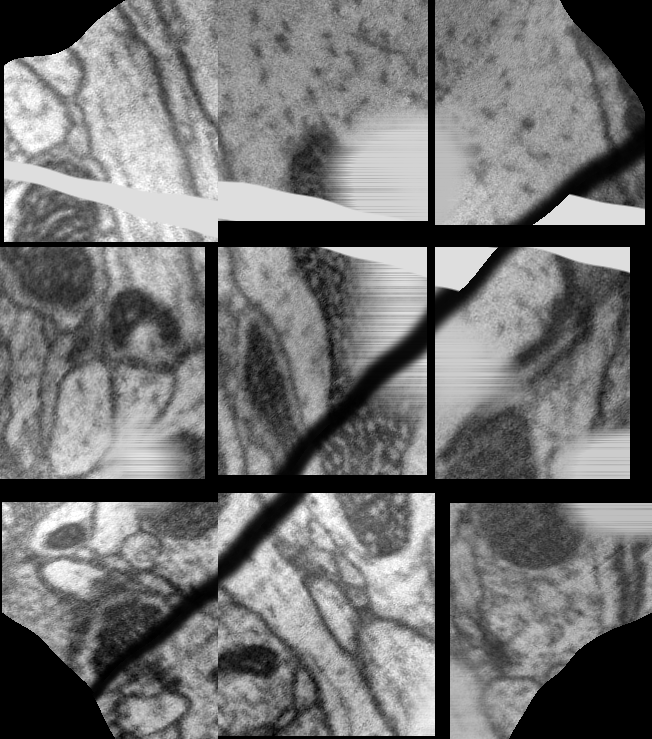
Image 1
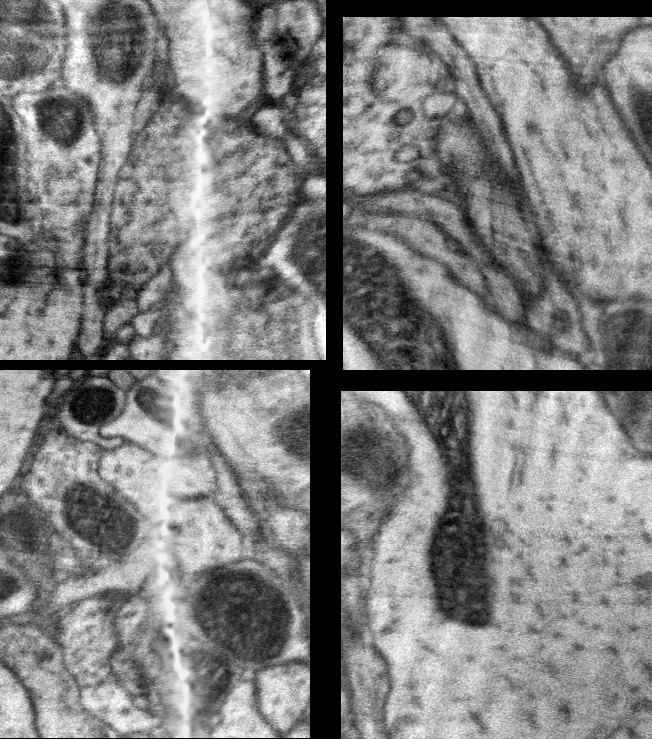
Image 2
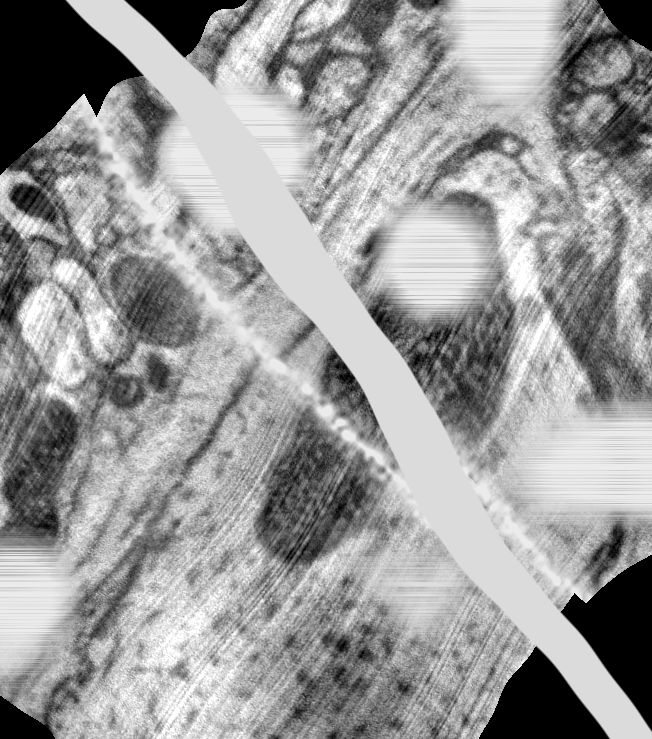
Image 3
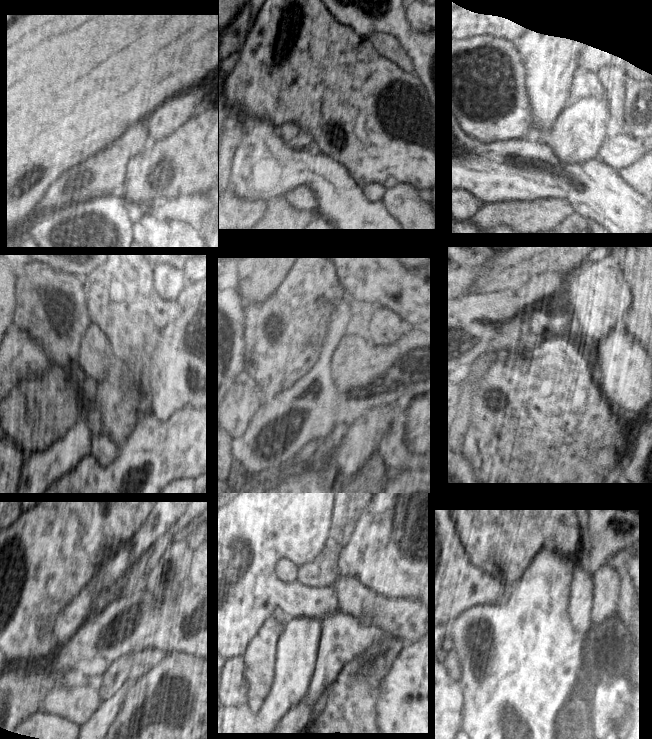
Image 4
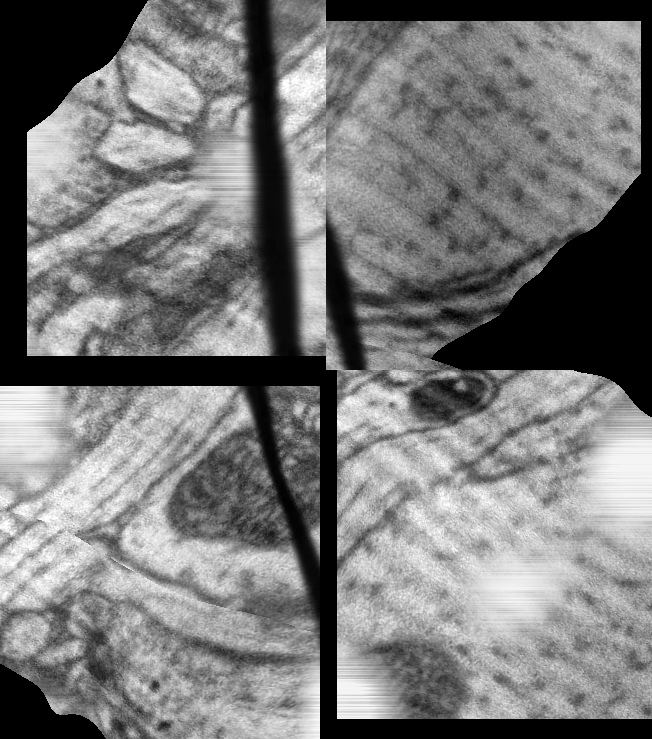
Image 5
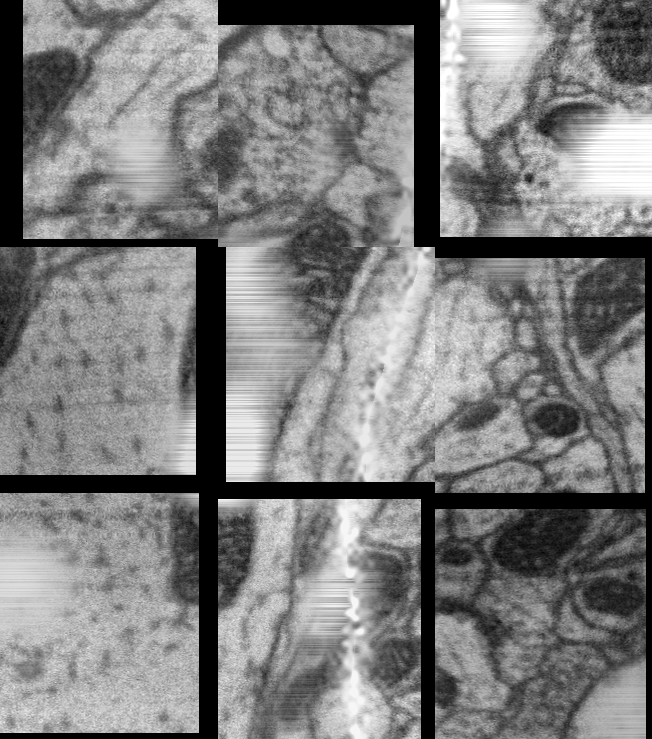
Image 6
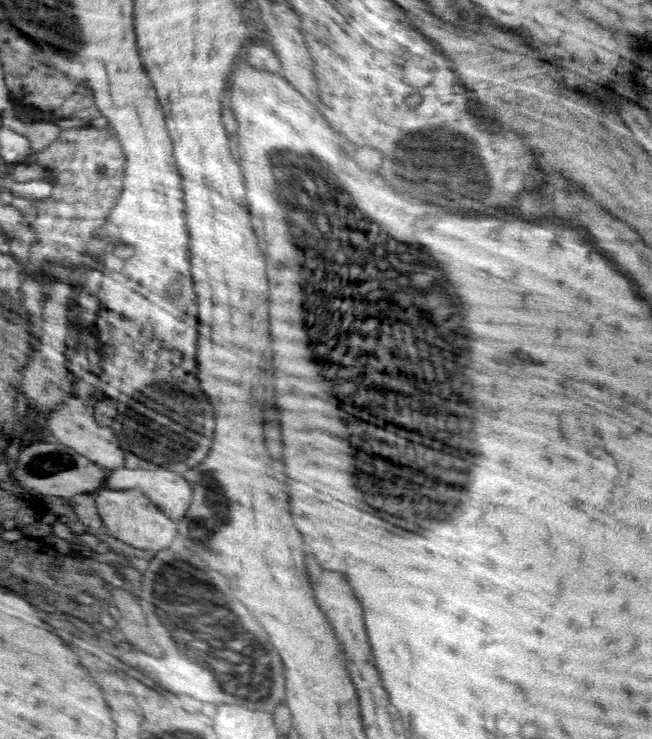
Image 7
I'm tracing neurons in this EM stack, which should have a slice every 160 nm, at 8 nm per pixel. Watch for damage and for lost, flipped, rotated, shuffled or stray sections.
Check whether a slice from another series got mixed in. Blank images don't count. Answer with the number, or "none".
4

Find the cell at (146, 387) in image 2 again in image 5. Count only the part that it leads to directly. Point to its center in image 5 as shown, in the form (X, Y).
(138, 147)

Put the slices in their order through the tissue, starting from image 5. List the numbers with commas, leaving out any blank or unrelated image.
5, 3, 7, 1, 6, 2

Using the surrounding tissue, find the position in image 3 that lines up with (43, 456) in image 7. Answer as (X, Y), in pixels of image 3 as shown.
(45, 200)

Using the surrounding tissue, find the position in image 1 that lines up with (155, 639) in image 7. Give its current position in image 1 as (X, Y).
(2, 254)

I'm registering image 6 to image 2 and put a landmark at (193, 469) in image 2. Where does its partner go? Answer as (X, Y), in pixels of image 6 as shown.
(422, 441)

